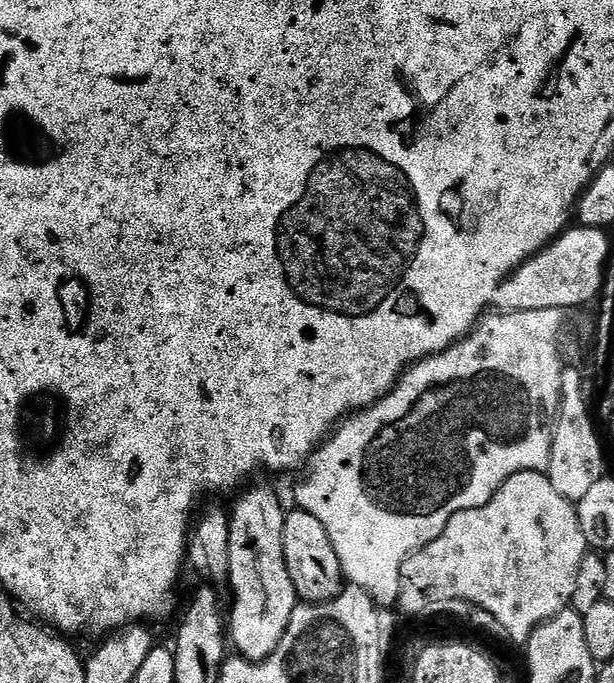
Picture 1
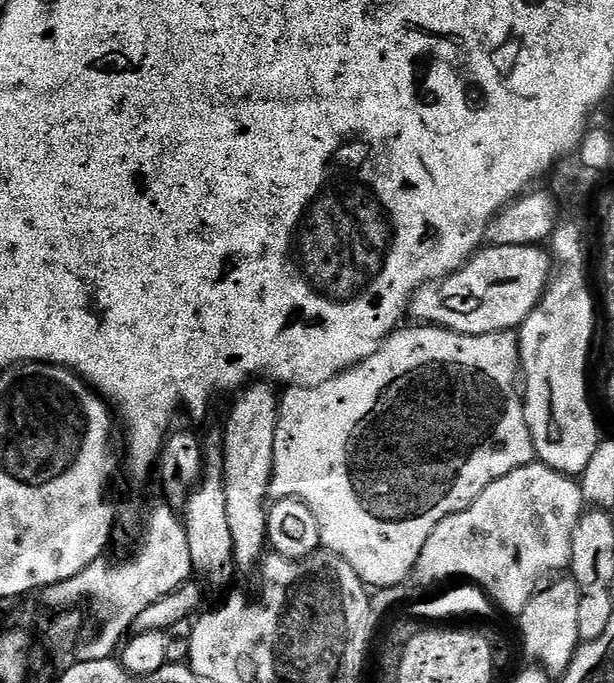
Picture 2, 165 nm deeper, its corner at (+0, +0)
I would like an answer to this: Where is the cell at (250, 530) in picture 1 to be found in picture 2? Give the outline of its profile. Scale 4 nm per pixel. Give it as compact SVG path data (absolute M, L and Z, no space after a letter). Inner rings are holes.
M252 382L235 393L228 421L222 427L224 437L224 481L226 482L226 515L230 522L230 538L234 540L234 558L237 569L255 569L266 552L268 544L268 508L264 500L269 499L268 486L274 470L274 434L280 417L278 392L271 383Z

